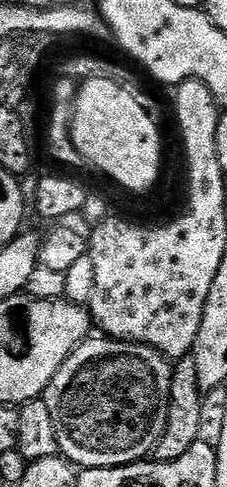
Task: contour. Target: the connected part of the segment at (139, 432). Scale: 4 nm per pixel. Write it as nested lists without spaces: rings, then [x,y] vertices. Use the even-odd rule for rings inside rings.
[[[87,337],[60,365],[56,377],[46,387],[45,400],[56,425],[59,452],[82,469],[126,467],[145,460],[160,441],[168,425],[172,363],[165,355],[143,343],[129,343],[109,337]]]

